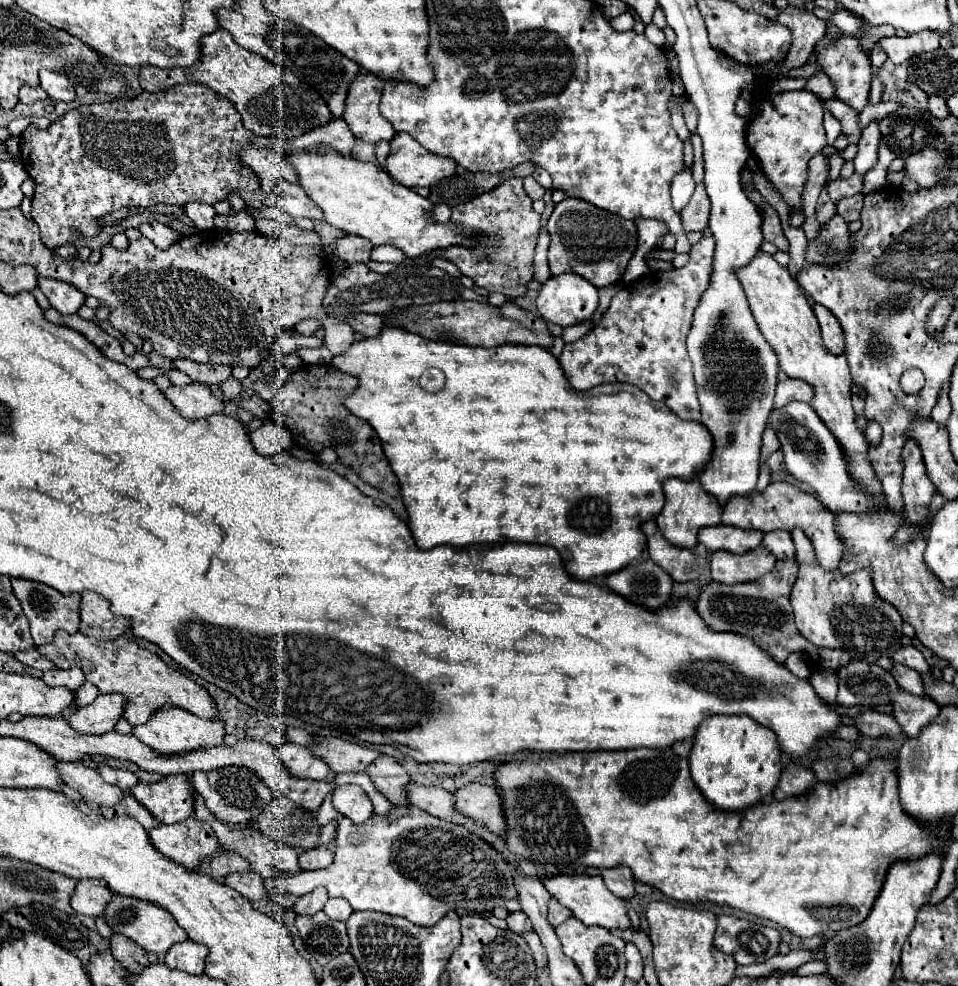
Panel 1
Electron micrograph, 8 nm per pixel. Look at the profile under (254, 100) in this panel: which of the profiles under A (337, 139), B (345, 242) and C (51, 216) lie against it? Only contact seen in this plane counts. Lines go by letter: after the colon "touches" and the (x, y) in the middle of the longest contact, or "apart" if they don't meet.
A: touches (310, 129)
B: apart
C: touches (212, 90)

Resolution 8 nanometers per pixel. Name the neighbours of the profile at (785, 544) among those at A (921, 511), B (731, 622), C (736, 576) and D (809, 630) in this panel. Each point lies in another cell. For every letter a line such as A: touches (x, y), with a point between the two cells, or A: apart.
A: apart
B: touches (786, 558)
C: touches (770, 551)
D: touches (793, 544)

